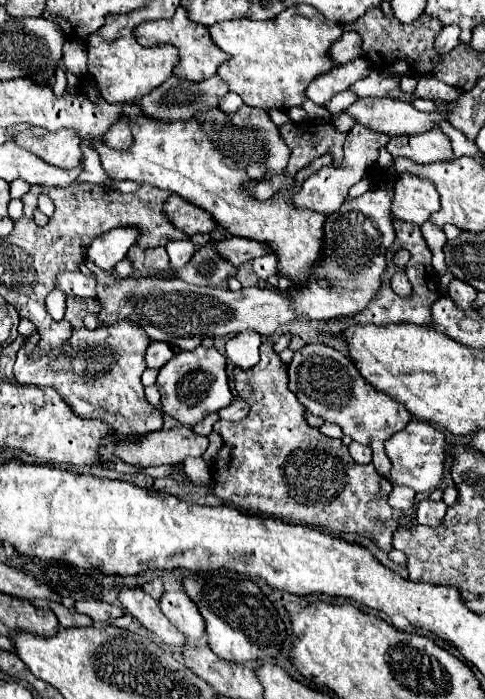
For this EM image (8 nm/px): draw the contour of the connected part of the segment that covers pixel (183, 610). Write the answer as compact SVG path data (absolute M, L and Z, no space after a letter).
M177 590L177 592L165 592L159 600L161 612L171 620L171 624L181 630L187 638L191 640L199 640L201 636L205 636L205 622L203 616L199 614L199 608L195 606L195 602L191 602L191 598Z

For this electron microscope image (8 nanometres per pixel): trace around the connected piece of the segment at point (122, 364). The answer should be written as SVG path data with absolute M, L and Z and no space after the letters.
M67 298L65 320L71 324L71 338L59 350L73 356L73 370L49 370L49 360L53 360L53 352L41 354L39 360L31 360L31 350L35 350L35 344L39 344L40 340L39 334L35 333L25 340L23 348L17 354L17 362L13 368L15 380L19 384L55 388L77 416L105 420L113 426L113 432L119 438L161 430L163 416L145 400L141 384L141 374L147 368L143 356L151 340L147 338L147 334L143 334L141 326L135 326L135 322L127 322L127 318L123 322L115 322L115 326L97 326L95 330L87 330L83 326L83 316L97 312L99 302L95 300Z

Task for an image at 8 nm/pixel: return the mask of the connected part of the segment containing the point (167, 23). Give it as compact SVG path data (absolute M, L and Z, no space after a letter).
M181 6L177 8L175 16L169 20L147 20L141 22L135 30L135 40L143 46L155 46L155 44L173 44L179 50L179 64L175 66L175 74L179 78L187 78L193 82L199 82L203 78L209 78L215 74L215 70L229 58L225 52L221 52L219 48L215 48L215 44L209 38L207 28L199 26L199 22L191 22L191 18L187 18L187 12L181 10Z

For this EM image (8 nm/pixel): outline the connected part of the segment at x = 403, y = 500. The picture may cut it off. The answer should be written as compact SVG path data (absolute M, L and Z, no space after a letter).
M393 486L391 494L389 494L389 504L401 512L407 512L415 506L415 492L411 488L399 488L399 486Z

